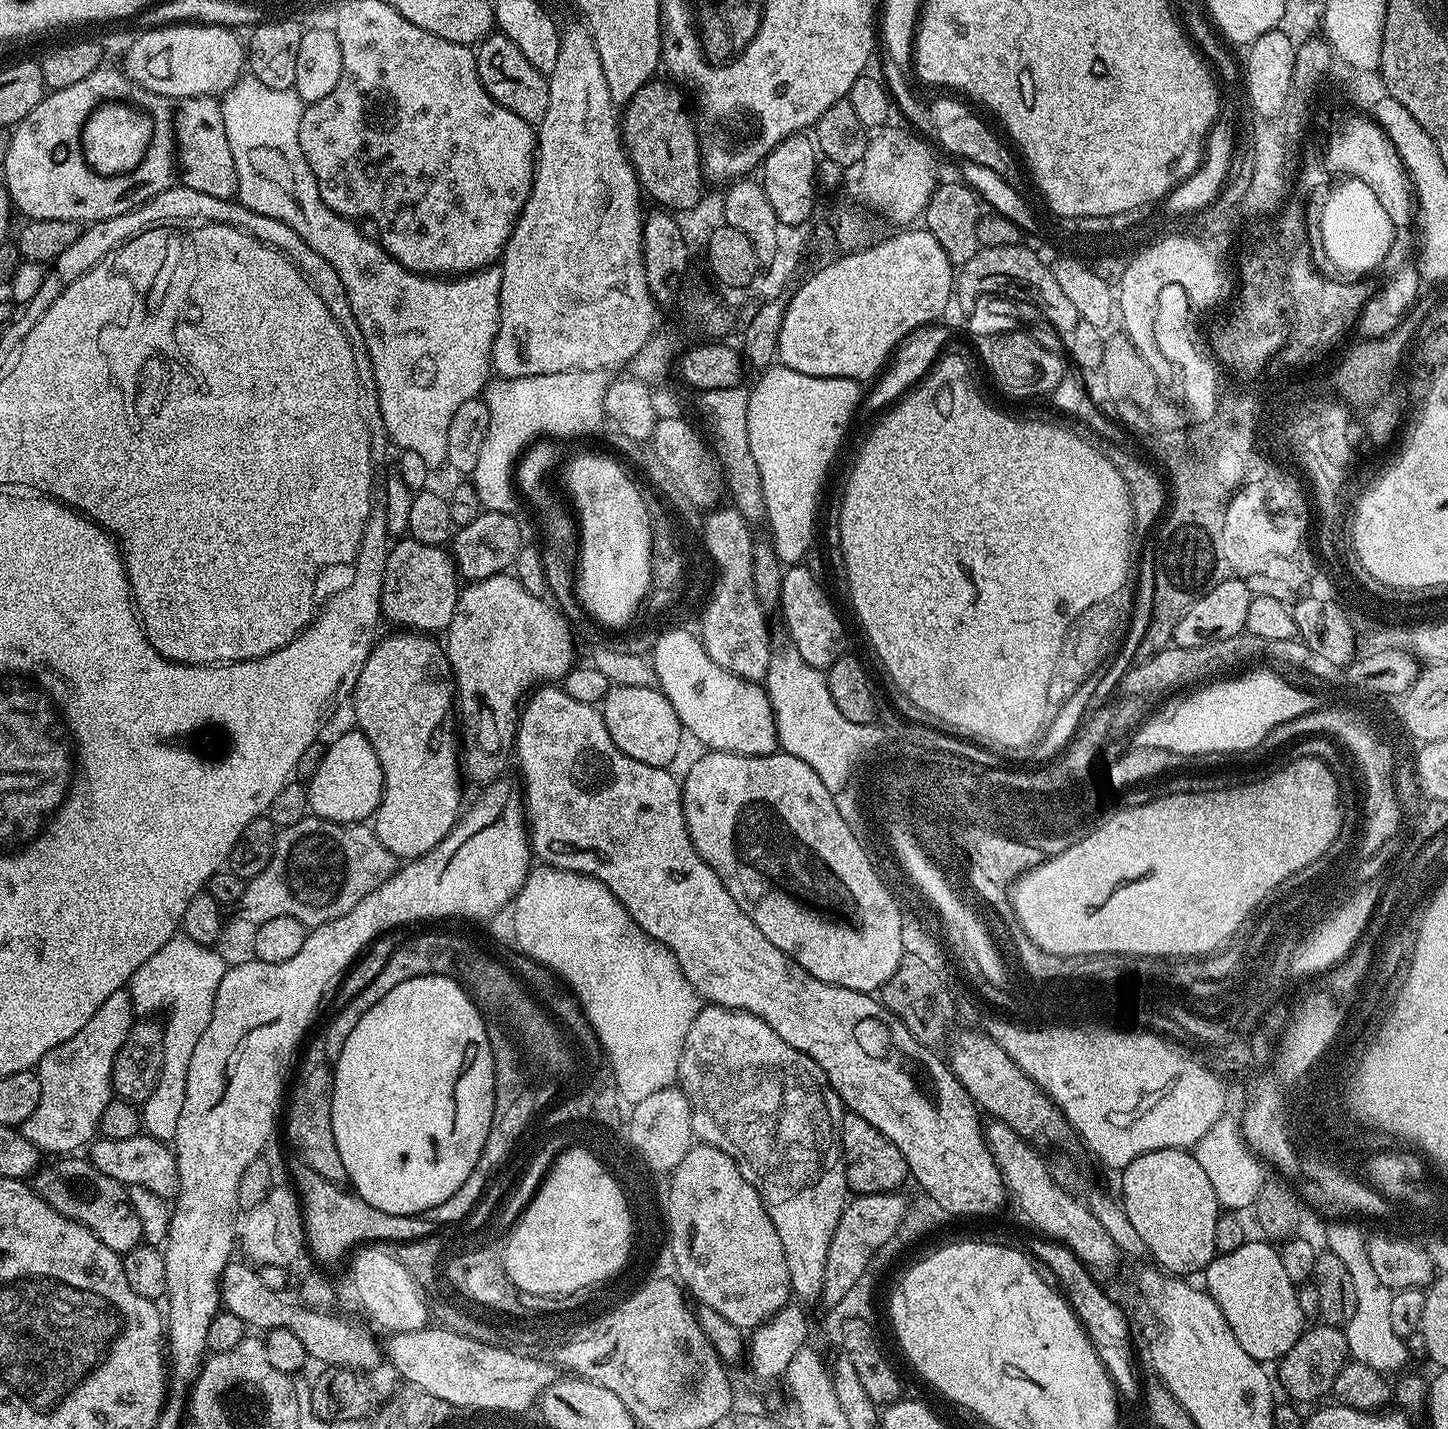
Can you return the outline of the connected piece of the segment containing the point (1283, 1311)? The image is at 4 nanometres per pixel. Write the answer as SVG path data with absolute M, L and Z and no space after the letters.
M1245 1239L1238 1250L1221 1252L1202 1273L1203 1287L1218 1302L1234 1338L1250 1358L1279 1361L1306 1330L1304 1308L1296 1297L1297 1285L1286 1275L1279 1251L1267 1239Z

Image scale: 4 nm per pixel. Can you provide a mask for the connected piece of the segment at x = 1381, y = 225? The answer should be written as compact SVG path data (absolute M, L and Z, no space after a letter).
M1345 177L1321 205L1320 238L1327 258L1348 276L1366 276L1389 257L1396 229L1378 198L1361 180Z

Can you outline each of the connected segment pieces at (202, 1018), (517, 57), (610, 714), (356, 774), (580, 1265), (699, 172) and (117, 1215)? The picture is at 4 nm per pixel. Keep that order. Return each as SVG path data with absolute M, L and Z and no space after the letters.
M177 934L154 954L133 974L126 991L132 998L133 1009L140 1014L156 1014L159 1008L168 1008L168 1021L163 1021L164 1029L164 1065L161 1066L160 1080L147 1101L142 1104L142 1128L147 1135L165 1142L175 1141L178 1130L178 1114L186 1102L186 1074L190 1070L190 1057L198 1038L202 1038L206 1026L210 1026L210 1014L214 1014L214 998L218 994L218 982L228 973L230 965L220 956L215 947L199 944L185 934Z
M490 34L480 41L475 49L476 69L482 86L510 114L518 114L526 123L539 126L542 118L546 118L546 106L550 106L550 90L548 89L548 76L534 70L530 61L524 57L522 50L510 42L503 34Z
M609 687L602 701L602 711L606 730L610 730L610 738L614 738L618 750L622 750L630 758L646 762L650 766L668 768L671 760L679 754L680 736L682 737L680 719L678 714L674 714L674 706L670 706L659 687Z
M351 731L342 733L332 745L329 743L325 747L322 766L318 766L318 770L306 784L311 815L335 824L371 821L376 815L384 789L378 754L374 754L370 742L360 731Z
M571 1152L560 1160L560 1168L556 1168L556 1172L548 1172L542 1185L544 1192L540 1192L540 1200L529 1201L507 1234L508 1266L505 1272L510 1282L529 1295L551 1298L578 1292L582 1286L603 1285L610 1281L608 1272L620 1268L624 1248L628 1248L628 1212L624 1212L624 1200L620 1200L616 1184L600 1172L600 1164L596 1164L592 1156Z
M656 78L642 86L642 90L638 90L638 94L623 105L619 125L624 151L636 171L641 189L647 195L649 192L660 203L657 205L661 209L679 214L699 206L704 196L706 177L700 162L698 128L690 112L688 117L684 109L685 93L679 87L668 84Z
M56 1158L53 1164L45 1163L34 1176L36 1193L51 1208L58 1210L58 1214L86 1226L86 1230L110 1246L110 1250L123 1254L136 1247L144 1235L142 1222L138 1222L138 1214L132 1209L127 1187L99 1172L87 1159L72 1159L76 1158Z

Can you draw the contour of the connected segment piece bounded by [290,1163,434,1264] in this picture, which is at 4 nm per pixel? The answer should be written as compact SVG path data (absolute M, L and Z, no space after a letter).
M297 1163L295 1167L290 1184L300 1201L300 1213L304 1216L304 1243L307 1251L312 1251L313 1258L324 1264L336 1264L344 1255L347 1257L353 1250L375 1241L410 1243L433 1233L433 1223L425 1217L386 1214L370 1206L355 1191L343 1192L337 1181L327 1180L305 1164Z

